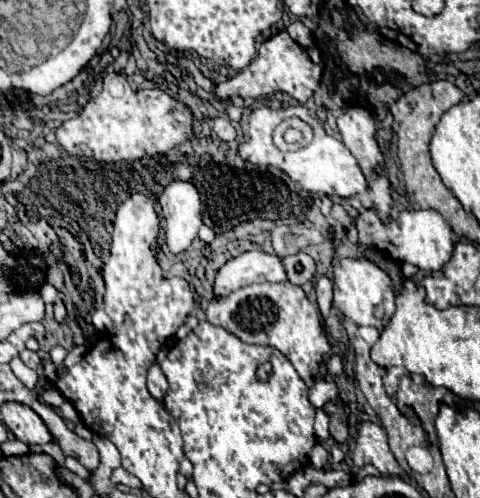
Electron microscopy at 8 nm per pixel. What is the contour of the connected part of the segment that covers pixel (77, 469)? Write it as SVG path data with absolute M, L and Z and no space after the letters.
M67 456L65 460L65 467L74 472L80 478L82 478L85 482L90 481L90 471L84 468L76 458Z

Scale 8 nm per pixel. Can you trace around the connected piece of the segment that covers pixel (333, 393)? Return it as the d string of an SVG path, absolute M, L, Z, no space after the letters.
M318 380L310 390L310 402L314 408L322 408L328 400L338 396L338 386L332 380Z

